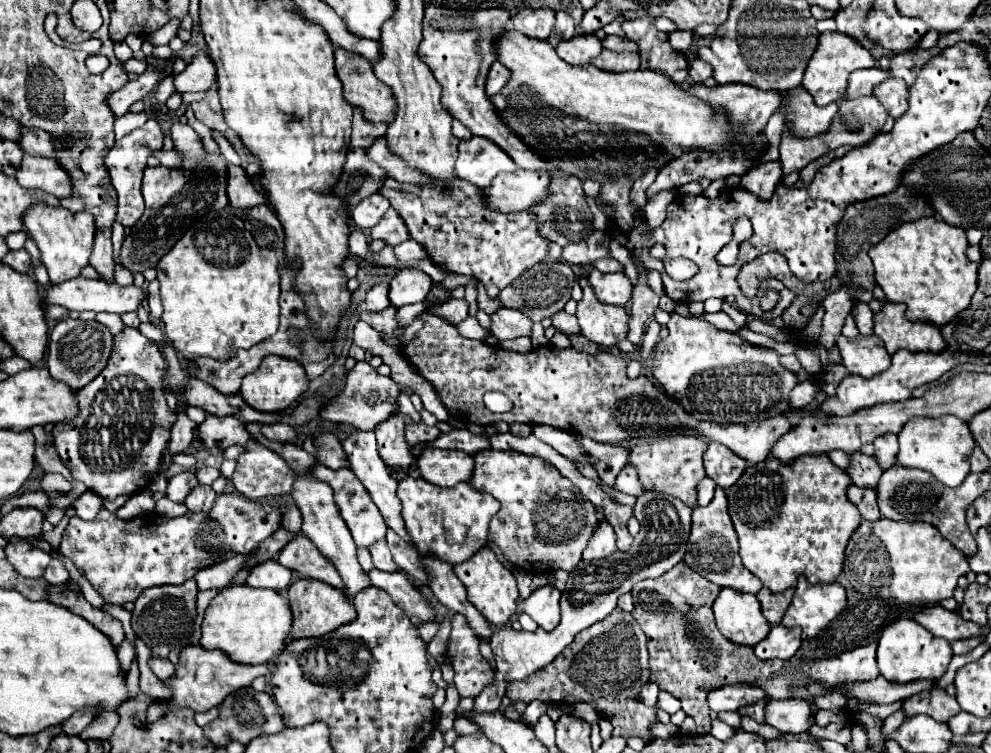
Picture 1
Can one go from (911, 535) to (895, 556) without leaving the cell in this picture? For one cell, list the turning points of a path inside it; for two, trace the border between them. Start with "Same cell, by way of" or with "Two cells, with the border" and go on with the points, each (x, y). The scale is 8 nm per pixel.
Same cell, by way of (897, 555)

